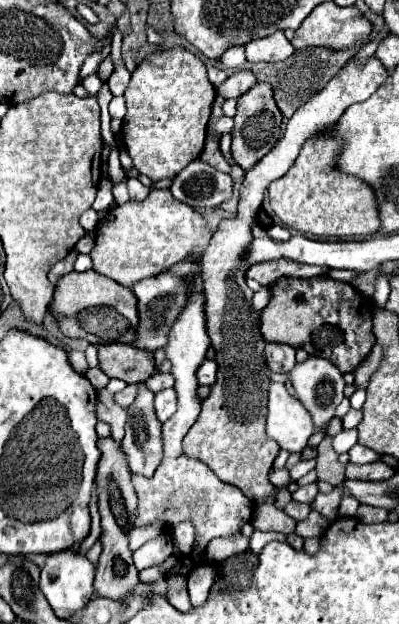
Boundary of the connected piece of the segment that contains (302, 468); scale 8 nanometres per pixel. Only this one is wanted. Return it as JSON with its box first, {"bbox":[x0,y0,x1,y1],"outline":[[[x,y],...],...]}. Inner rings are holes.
{"bbox":[289,459,316,482],"outline":[[[316,459],[298,462],[289,471],[292,482],[297,482],[301,477],[315,468]]]}

